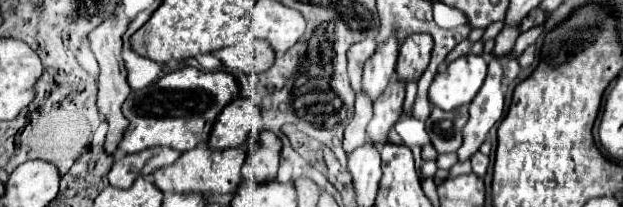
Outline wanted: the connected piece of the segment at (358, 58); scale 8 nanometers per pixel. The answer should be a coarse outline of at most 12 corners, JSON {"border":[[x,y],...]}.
{"border":[[375,39],[347,51],[353,91],[361,89],[363,63],[375,53]]}

